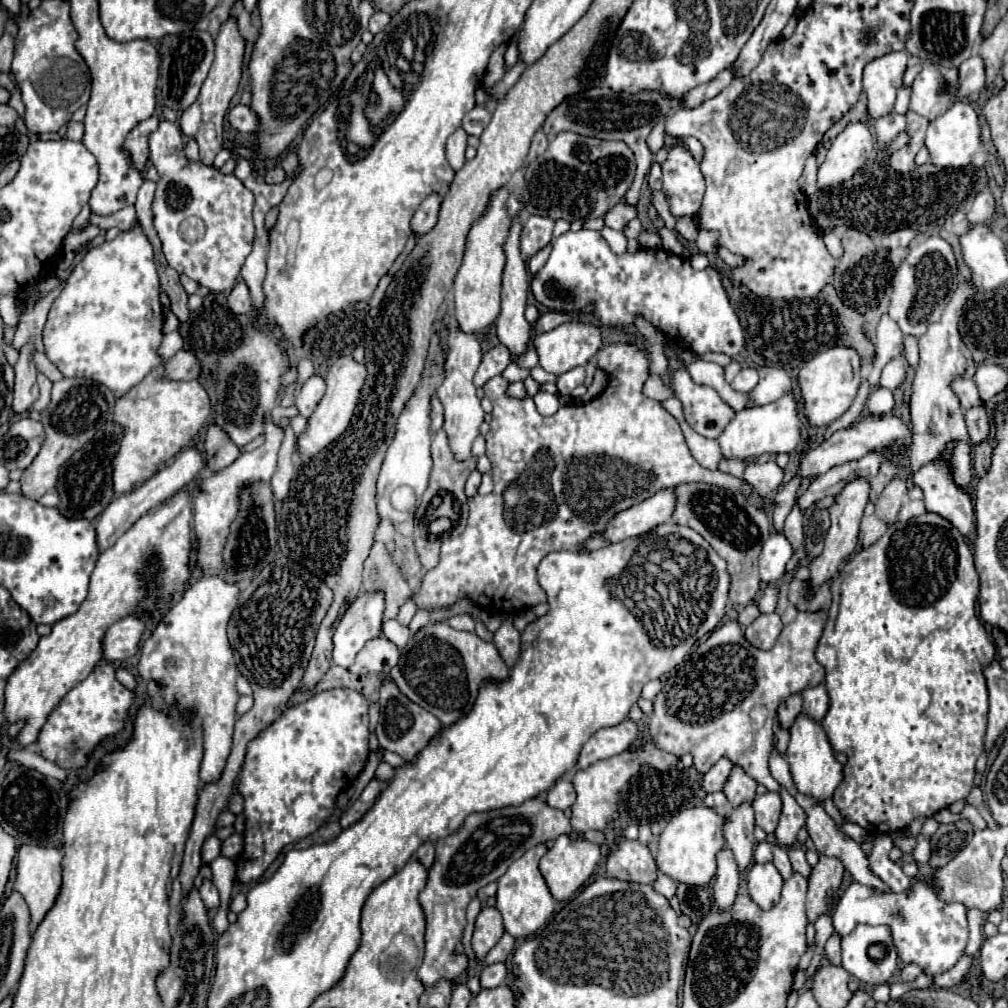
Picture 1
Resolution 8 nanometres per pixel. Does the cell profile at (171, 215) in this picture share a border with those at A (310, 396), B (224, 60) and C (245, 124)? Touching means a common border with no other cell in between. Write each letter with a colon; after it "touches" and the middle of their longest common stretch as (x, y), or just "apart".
A: apart
B: touches (180, 130)
C: apart

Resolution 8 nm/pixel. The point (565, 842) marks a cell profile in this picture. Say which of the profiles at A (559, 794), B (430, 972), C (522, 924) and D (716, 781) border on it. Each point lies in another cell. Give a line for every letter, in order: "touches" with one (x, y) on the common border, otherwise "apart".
A: apart
B: touches (563, 834)
C: touches (544, 878)
D: apart

